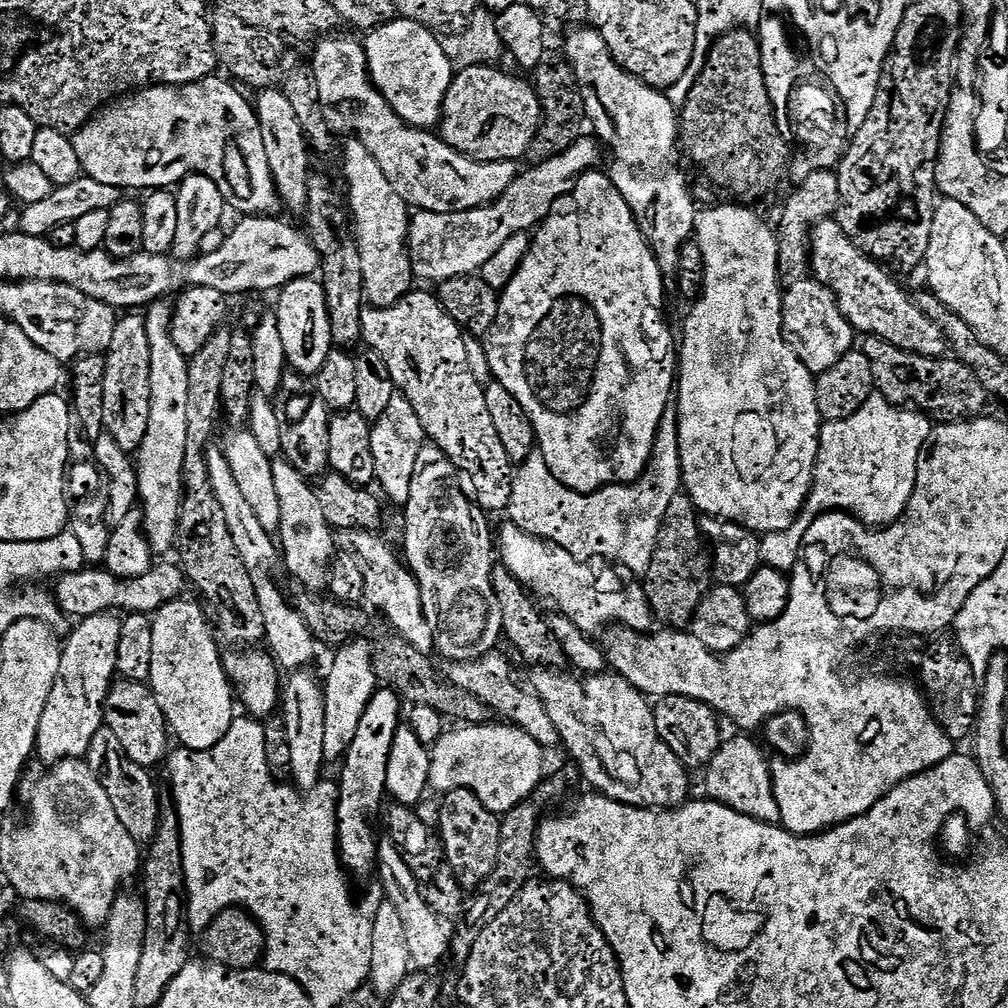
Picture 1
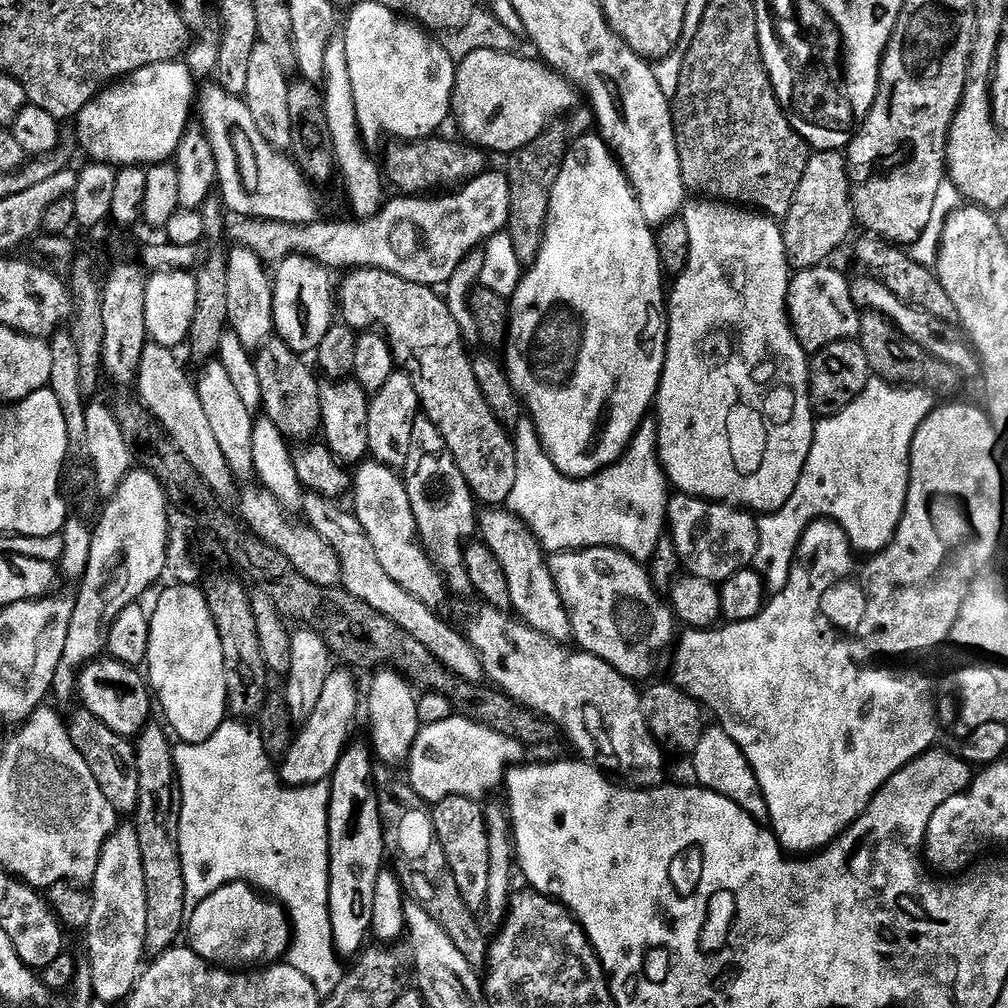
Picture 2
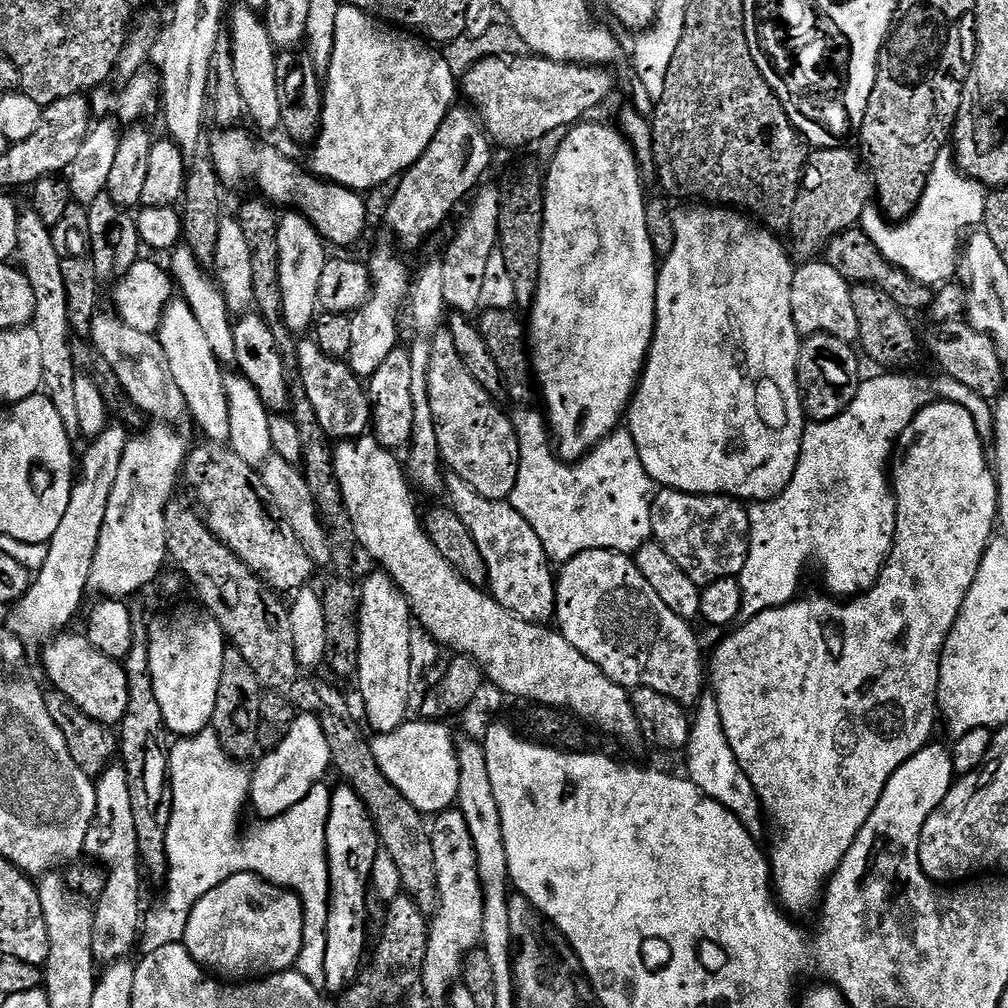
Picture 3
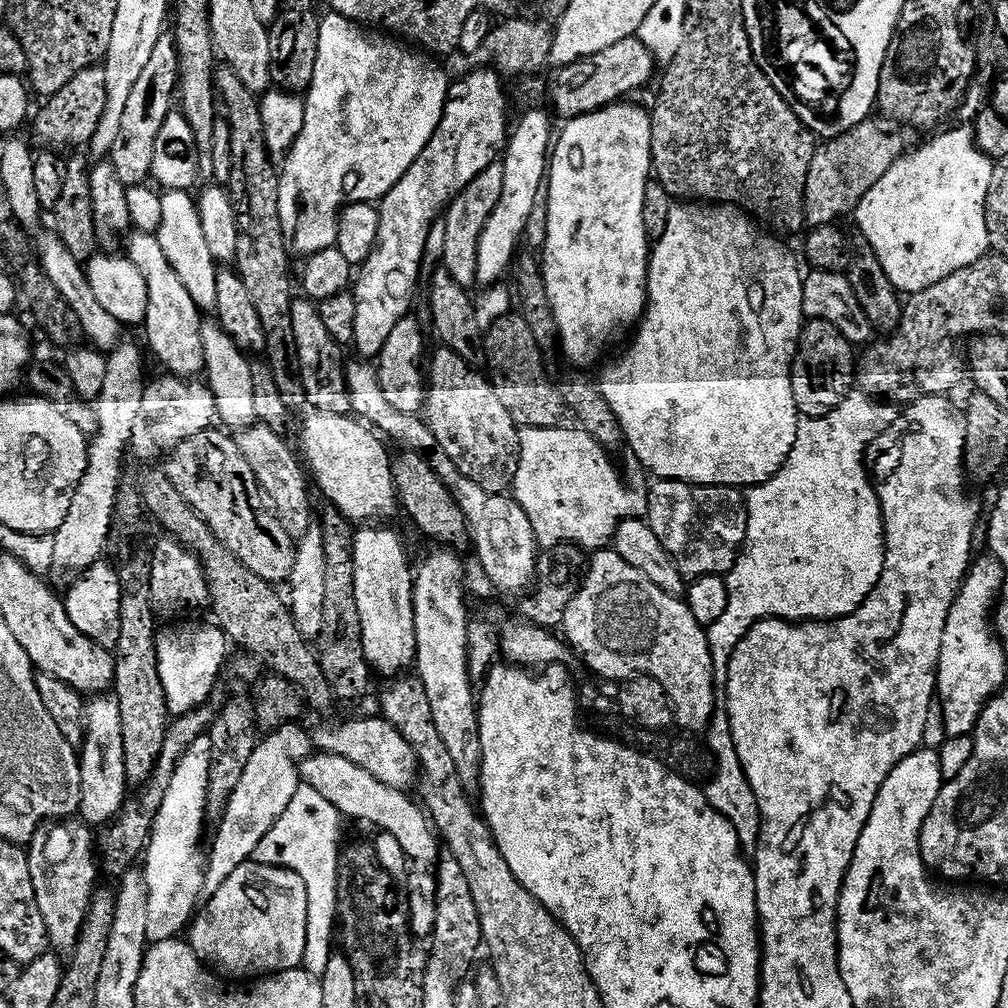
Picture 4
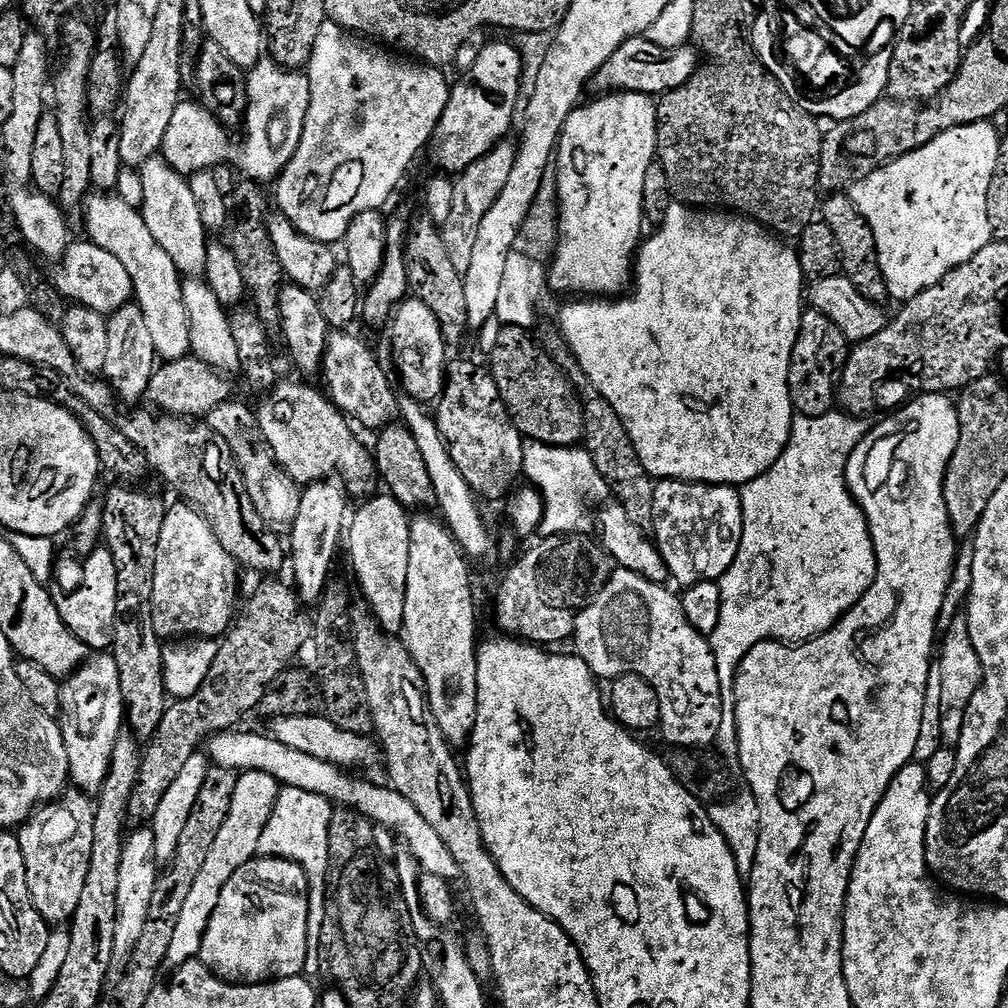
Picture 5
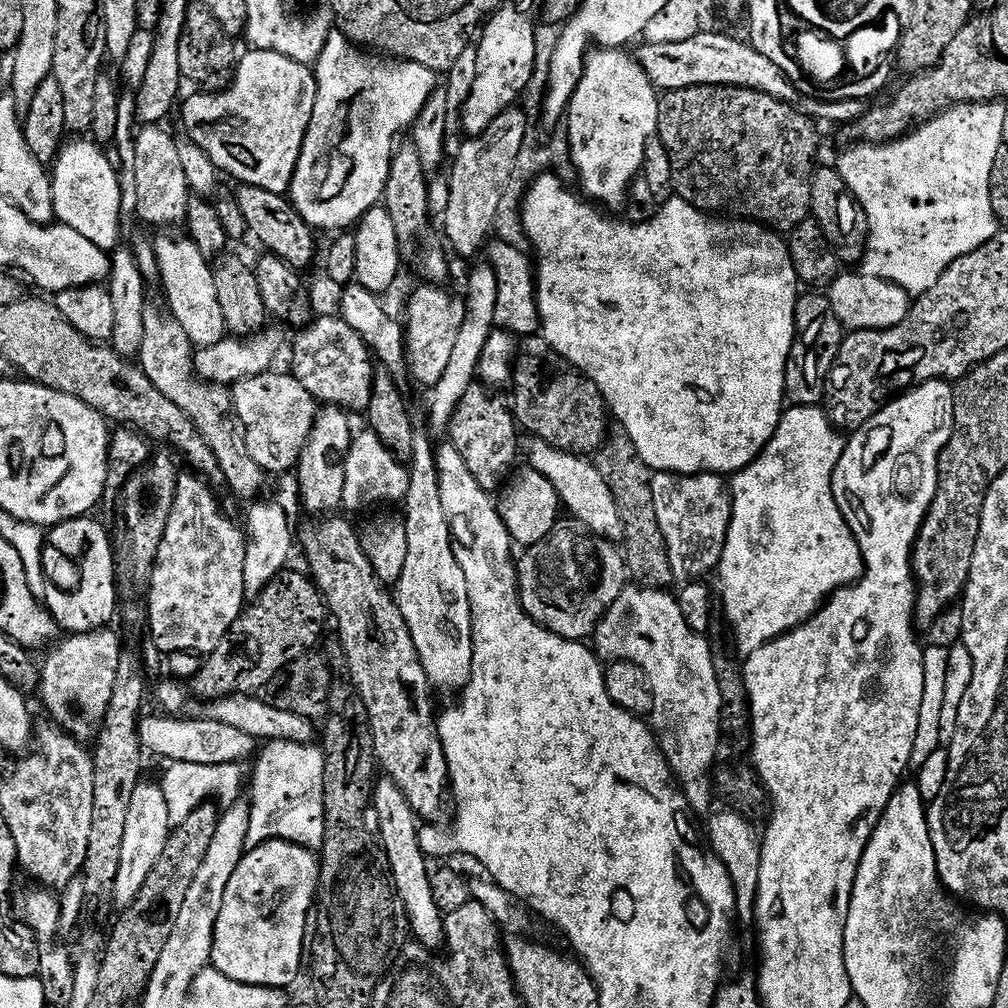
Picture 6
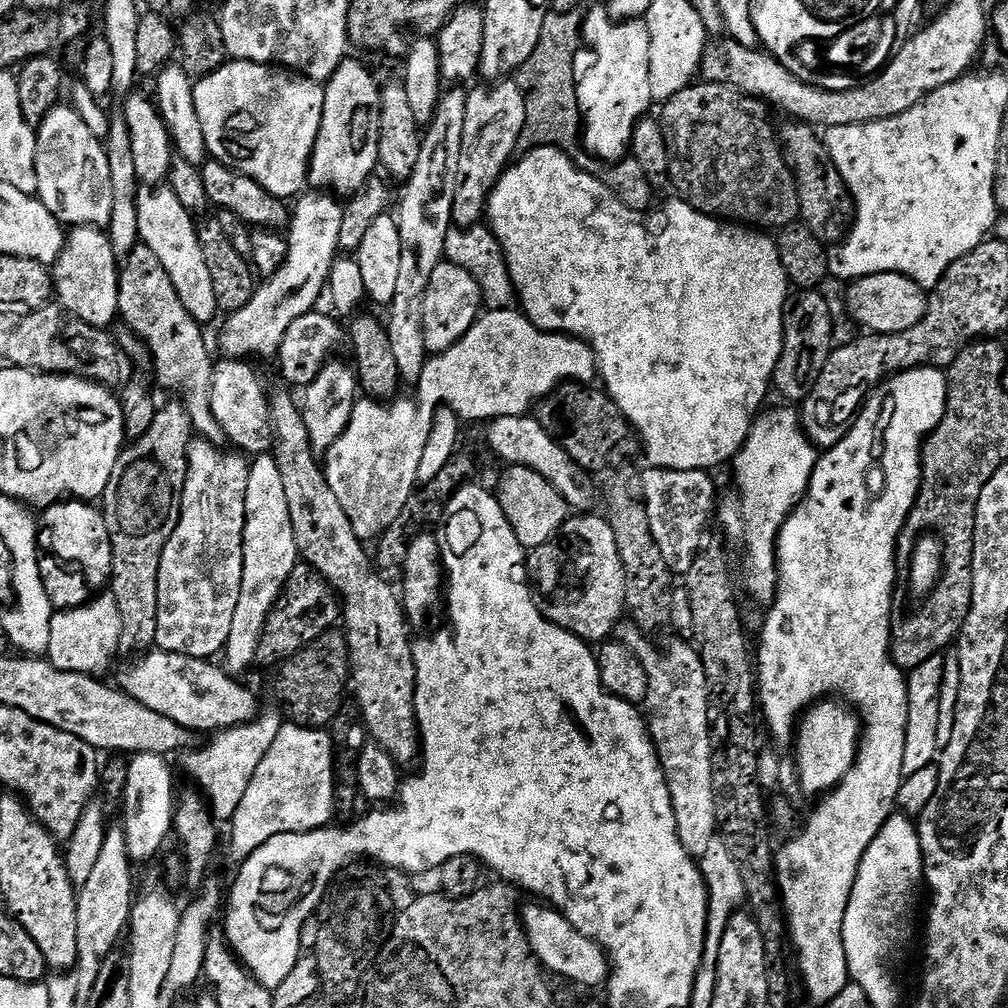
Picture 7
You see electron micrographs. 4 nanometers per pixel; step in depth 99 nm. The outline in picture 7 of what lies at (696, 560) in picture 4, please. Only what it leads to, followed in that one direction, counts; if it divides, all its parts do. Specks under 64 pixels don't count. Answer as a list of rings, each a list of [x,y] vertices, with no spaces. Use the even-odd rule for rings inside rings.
[[[645,467],[642,472],[642,490],[646,502],[646,514],[650,514],[650,530],[654,533],[654,542],[666,558],[666,566],[677,577],[688,575],[694,558],[705,547],[704,535],[712,524],[712,515],[716,512],[716,484],[707,471],[674,470],[673,468]]]

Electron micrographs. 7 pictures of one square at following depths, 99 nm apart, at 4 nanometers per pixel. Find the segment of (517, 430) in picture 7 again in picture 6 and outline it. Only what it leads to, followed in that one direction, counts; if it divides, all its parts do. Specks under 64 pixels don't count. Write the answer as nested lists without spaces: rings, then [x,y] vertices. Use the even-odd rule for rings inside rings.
[[[535,438],[523,441],[522,452],[528,455],[527,463],[538,474],[542,474],[554,486],[561,505],[566,509],[577,525],[583,526],[593,536],[616,538],[621,535],[618,506],[614,506],[614,494],[610,494],[602,474],[598,474],[595,463],[583,456],[563,452],[561,448],[552,448],[546,442]]]

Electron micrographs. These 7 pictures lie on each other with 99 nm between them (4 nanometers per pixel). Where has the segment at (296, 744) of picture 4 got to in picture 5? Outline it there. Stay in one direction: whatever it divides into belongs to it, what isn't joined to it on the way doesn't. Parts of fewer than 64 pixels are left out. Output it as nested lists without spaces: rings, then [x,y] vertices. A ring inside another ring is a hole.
[[[241,772],[238,786],[234,790],[234,802],[230,802],[230,814],[226,814],[226,822],[222,822],[222,830],[218,830],[218,838],[214,847],[198,870],[198,878],[194,878],[194,887],[182,906],[182,915],[178,917],[178,926],[174,930],[174,939],[170,941],[167,963],[172,966],[185,964],[188,960],[199,957],[203,936],[206,934],[208,923],[218,906],[219,895],[234,872],[244,863],[255,860],[259,838],[268,819],[276,811],[276,800],[282,785],[279,780],[267,772]]]

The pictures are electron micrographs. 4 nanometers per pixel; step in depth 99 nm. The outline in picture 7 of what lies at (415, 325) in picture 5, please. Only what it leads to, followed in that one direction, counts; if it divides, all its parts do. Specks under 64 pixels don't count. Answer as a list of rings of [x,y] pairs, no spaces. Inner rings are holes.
[[[440,263],[427,283],[422,298],[422,333],[429,354],[450,350],[475,326],[482,315],[479,282],[462,266]]]

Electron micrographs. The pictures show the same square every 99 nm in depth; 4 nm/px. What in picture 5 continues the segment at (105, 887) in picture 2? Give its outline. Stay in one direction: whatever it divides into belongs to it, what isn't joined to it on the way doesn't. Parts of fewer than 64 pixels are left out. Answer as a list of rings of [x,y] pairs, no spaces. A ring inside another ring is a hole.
[[[111,654],[93,655],[63,681],[60,710],[66,758],[70,758],[68,775],[71,783],[85,794],[99,793],[110,770],[114,746],[126,724],[122,682],[118,682],[118,662],[114,662]]]

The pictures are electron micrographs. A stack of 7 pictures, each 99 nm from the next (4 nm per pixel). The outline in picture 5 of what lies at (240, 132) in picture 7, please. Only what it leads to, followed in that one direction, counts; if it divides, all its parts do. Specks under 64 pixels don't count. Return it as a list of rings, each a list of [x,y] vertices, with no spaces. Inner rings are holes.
[[[270,58],[261,59],[247,77],[248,108],[242,125],[244,141],[232,144],[229,129],[207,108],[199,103],[182,102],[170,117],[159,150],[159,155],[171,168],[189,177],[194,172],[211,170],[216,164],[227,162],[241,177],[252,182],[275,181],[279,177],[300,145],[306,114],[310,110],[310,82],[303,71],[279,68]]]

